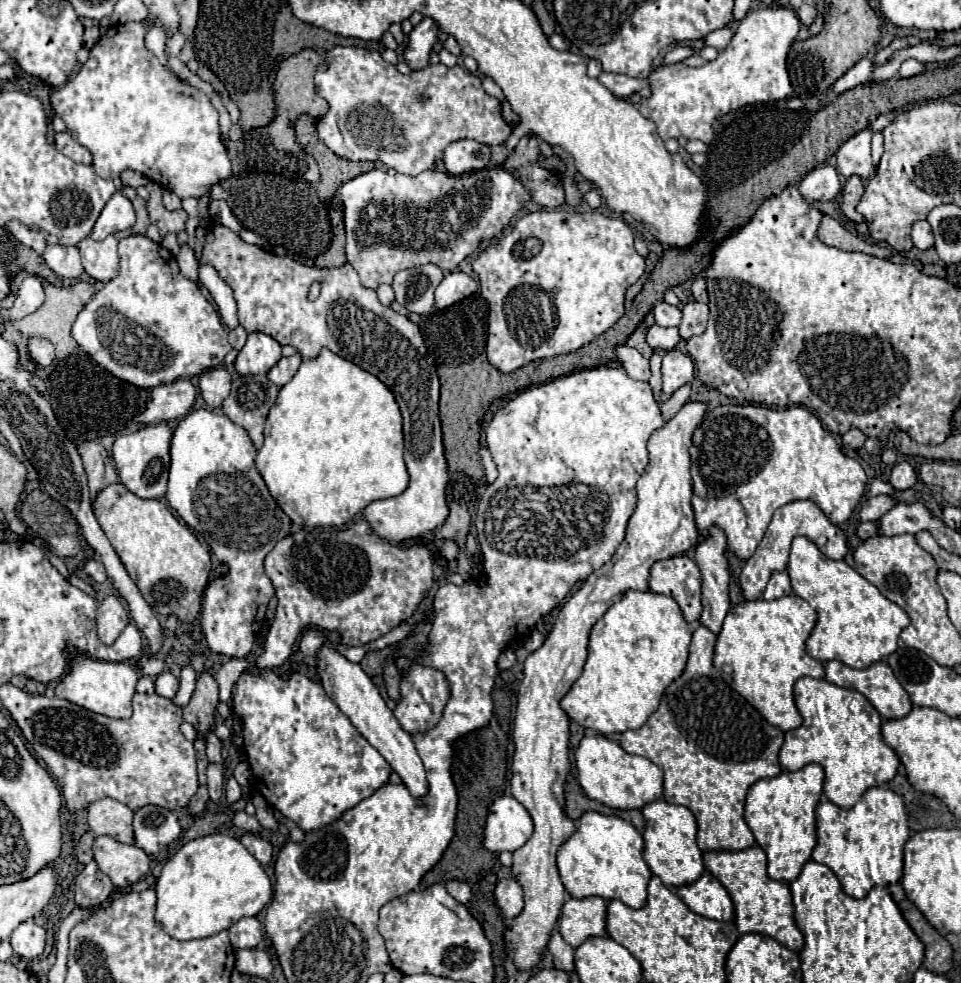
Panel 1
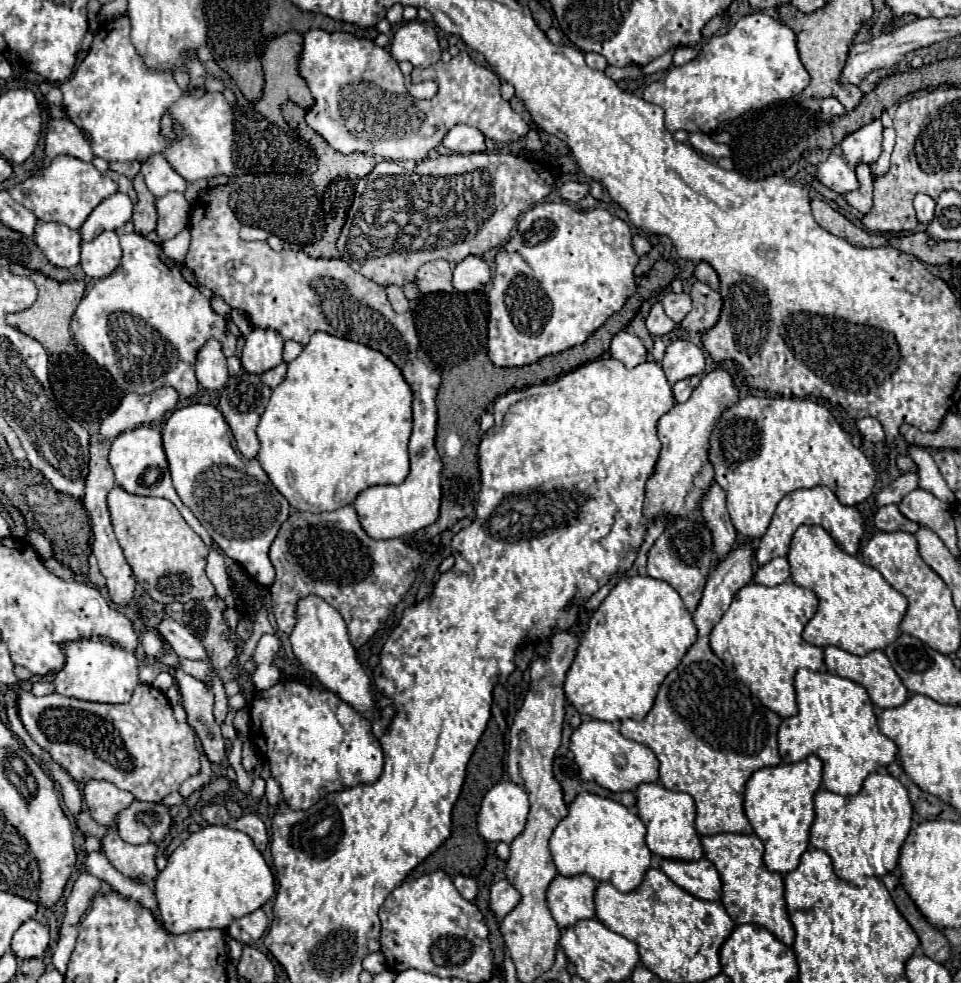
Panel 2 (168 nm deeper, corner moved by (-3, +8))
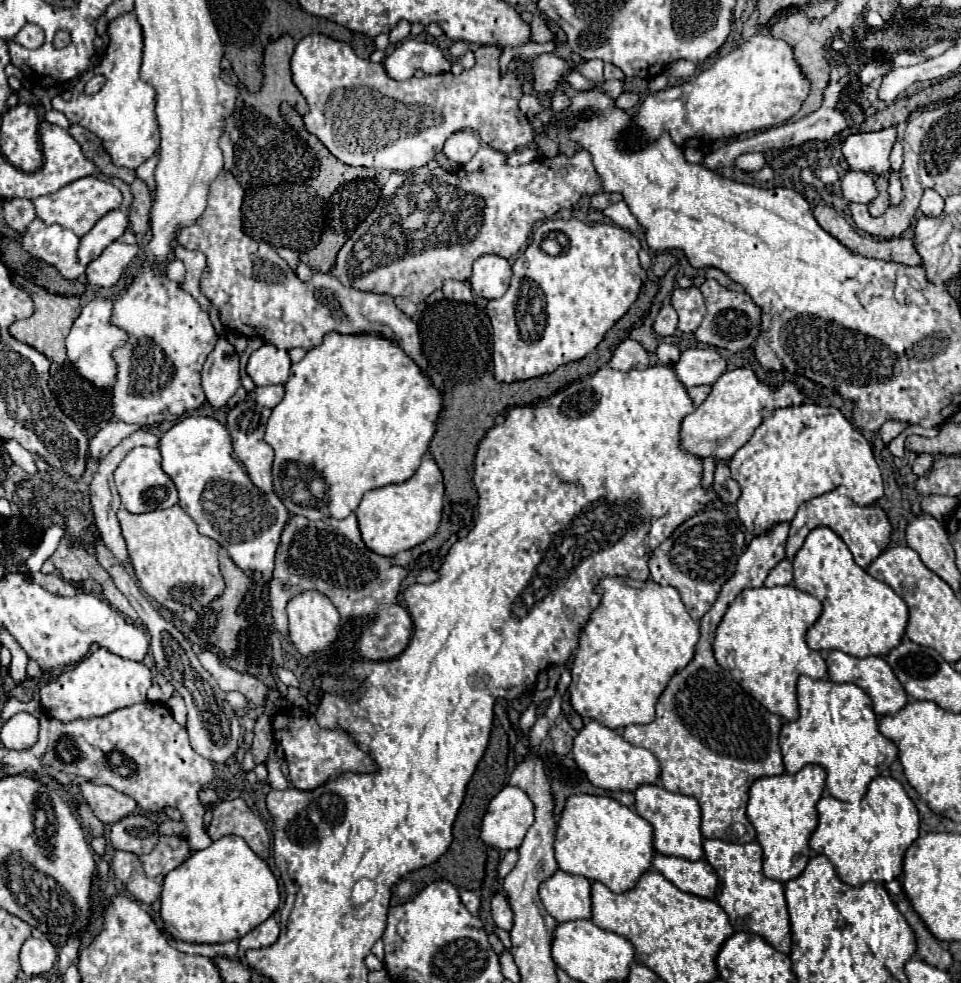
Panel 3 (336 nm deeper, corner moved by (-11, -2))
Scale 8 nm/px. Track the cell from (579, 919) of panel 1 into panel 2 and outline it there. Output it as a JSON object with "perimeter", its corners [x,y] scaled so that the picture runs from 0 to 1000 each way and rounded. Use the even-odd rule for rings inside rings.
{"perimeter":[[[581,889],[572,897],[568,905],[568,918],[574,934],[581,938],[583,944],[591,944],[608,934],[618,934],[618,905],[620,895],[612,889]]]}

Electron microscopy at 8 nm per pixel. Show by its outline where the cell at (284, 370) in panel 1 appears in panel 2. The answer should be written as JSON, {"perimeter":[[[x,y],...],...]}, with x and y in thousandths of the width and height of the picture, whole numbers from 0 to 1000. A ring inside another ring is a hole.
{"perimeter":[[[293,368],[291,372],[287,372],[287,374],[271,380],[271,387],[273,387],[273,391],[279,391],[285,397],[296,387],[296,383],[298,383],[298,370]]]}

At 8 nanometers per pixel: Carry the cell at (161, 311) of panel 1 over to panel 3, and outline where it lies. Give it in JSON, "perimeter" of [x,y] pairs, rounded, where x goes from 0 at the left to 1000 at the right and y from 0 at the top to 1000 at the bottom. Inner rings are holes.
{"perimeter":[[[154,264],[144,271],[144,279],[135,291],[131,291],[127,297],[119,297],[112,301],[112,305],[119,309],[114,330],[133,340],[131,350],[123,352],[117,358],[123,376],[119,389],[119,425],[135,431],[158,431],[181,427],[196,417],[208,415],[214,409],[212,397],[208,393],[210,370],[227,346],[216,317],[198,299],[194,299],[187,289],[175,285],[173,281],[166,281],[166,275]]]}

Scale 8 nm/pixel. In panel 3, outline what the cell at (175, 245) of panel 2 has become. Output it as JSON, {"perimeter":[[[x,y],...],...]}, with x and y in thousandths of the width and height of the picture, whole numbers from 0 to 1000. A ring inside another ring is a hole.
{"perimeter":[[[177,262],[175,269],[173,269],[173,279],[175,279],[177,285],[181,285],[181,287],[187,289],[191,285],[191,279],[194,279],[191,269],[185,262]]]}

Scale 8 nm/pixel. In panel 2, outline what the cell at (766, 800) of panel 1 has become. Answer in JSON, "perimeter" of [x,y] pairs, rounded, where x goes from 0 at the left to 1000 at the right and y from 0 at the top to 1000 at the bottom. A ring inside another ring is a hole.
{"perimeter":[[[841,769],[826,777],[810,777],[787,783],[776,796],[774,826],[785,842],[785,848],[795,859],[795,879],[803,887],[824,887],[832,871],[841,863],[843,840],[847,836],[847,808],[855,796],[855,773]]]}

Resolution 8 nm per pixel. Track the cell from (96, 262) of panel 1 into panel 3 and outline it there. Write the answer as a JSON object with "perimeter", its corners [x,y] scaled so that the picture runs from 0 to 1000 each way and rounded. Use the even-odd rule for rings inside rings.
{"perimeter":[[[117,246],[100,264],[96,264],[92,269],[92,273],[89,273],[92,287],[98,291],[104,291],[104,293],[121,291],[146,254],[146,249]]]}

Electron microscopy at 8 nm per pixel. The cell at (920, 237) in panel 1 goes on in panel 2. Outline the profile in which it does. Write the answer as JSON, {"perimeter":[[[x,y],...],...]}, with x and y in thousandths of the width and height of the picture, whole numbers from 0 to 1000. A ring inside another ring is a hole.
{"perimeter":[[[966,197],[951,199],[951,214],[953,214],[953,220],[959,228],[966,228],[972,222],[972,208],[974,205]]]}

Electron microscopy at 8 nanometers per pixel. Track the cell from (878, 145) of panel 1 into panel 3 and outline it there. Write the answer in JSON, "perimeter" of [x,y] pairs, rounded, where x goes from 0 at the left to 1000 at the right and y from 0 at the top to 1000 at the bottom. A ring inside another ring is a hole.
{"perimeter":[[[926,175],[926,189],[924,189],[924,197],[926,197],[926,205],[928,205],[928,208],[937,208],[939,191],[937,191],[937,179],[934,179],[934,175]]]}

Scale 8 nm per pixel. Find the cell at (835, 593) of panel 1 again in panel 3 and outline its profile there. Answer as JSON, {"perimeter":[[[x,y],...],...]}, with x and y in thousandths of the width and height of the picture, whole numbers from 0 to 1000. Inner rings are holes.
{"perimeter":[[[847,537],[824,570],[826,596],[855,612],[855,625],[839,643],[845,661],[874,661],[889,669],[922,667],[932,659],[945,635],[943,612],[920,592],[889,574],[882,555],[864,537]]]}

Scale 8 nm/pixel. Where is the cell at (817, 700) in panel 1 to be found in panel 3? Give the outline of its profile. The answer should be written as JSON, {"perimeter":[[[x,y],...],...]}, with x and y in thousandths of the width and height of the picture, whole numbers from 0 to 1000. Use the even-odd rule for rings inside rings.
{"perimeter":[[[832,688],[830,718],[832,718],[832,730],[826,734],[818,734],[812,743],[812,763],[816,769],[818,785],[828,787],[839,777],[851,777],[862,787],[860,804],[866,806],[868,812],[878,816],[893,816],[901,808],[903,798],[920,783],[924,783],[928,775],[934,771],[934,759],[928,753],[920,751],[914,743],[914,730],[907,722],[905,708],[891,696],[870,696],[860,690],[847,692],[841,688]]]}

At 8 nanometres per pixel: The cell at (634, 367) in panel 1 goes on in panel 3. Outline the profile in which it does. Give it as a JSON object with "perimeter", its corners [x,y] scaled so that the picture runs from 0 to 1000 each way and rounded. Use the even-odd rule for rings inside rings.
{"perimeter":[[[649,346],[641,352],[637,366],[633,368],[639,376],[672,376],[676,372],[674,366],[674,358],[668,354],[668,350],[664,350],[662,346]]]}

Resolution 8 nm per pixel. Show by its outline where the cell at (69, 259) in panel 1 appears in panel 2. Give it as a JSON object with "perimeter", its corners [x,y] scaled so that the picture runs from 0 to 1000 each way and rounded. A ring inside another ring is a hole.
{"perimeter":[[[40,226],[33,238],[46,260],[62,273],[75,273],[83,267],[83,236],[58,226]]]}

